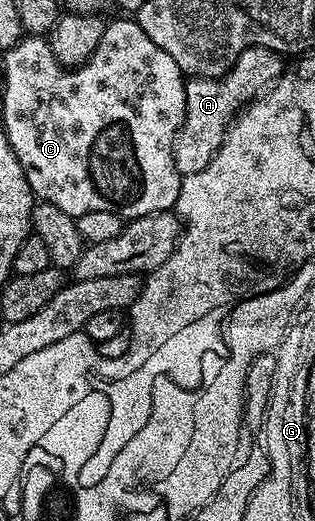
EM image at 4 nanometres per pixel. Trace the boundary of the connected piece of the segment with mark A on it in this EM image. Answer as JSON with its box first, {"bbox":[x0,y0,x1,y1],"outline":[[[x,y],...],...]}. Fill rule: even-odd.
{"bbox":[173,45,285,177],"outline":[[[254,45],[233,63],[231,70],[221,77],[193,77],[185,91],[185,119],[175,136],[173,159],[177,171],[188,177],[201,171],[217,155],[231,122],[259,96],[271,88],[285,68],[284,54],[274,53],[269,47]]]}

